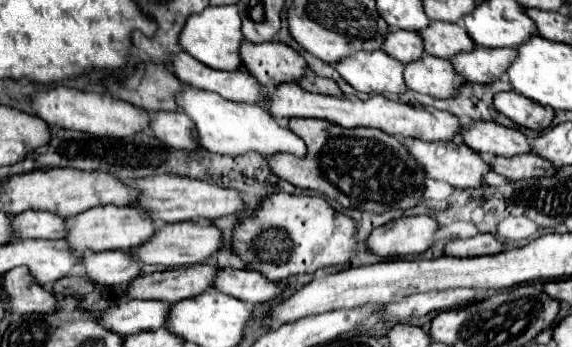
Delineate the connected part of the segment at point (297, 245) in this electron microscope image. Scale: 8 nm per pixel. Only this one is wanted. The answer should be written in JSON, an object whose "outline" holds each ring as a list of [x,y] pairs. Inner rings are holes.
{"outline":[[[279,192],[277,196],[269,196],[269,200],[265,200],[265,204],[259,210],[255,210],[251,218],[235,226],[233,248],[235,254],[247,264],[247,268],[265,274],[269,280],[287,280],[289,276],[297,276],[297,274],[313,274],[319,268],[349,264],[357,254],[357,222],[331,208],[323,198],[303,196],[303,194],[293,196]]]}

